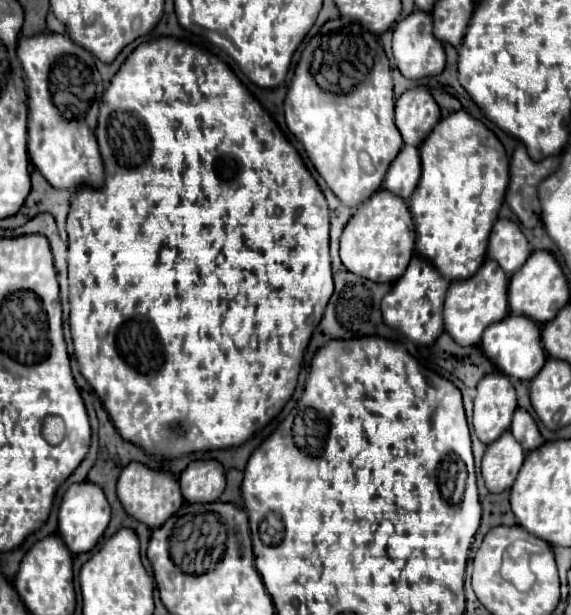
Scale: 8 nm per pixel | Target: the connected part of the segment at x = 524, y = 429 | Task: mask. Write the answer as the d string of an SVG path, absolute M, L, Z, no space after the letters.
M518 408L518 410L514 412L510 432L514 434L514 438L522 444L522 448L524 448L526 452L536 450L536 448L540 448L540 446L544 444L544 438L540 436L534 418L532 418L524 408Z

